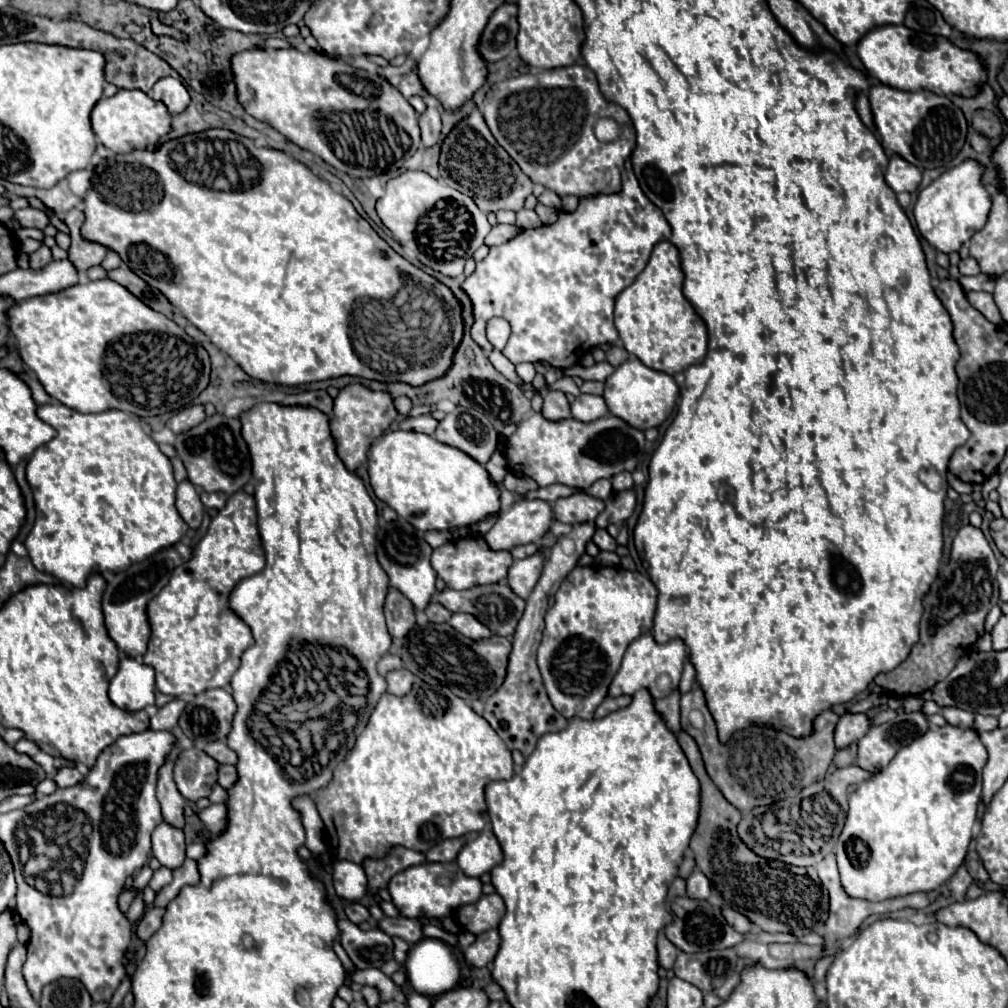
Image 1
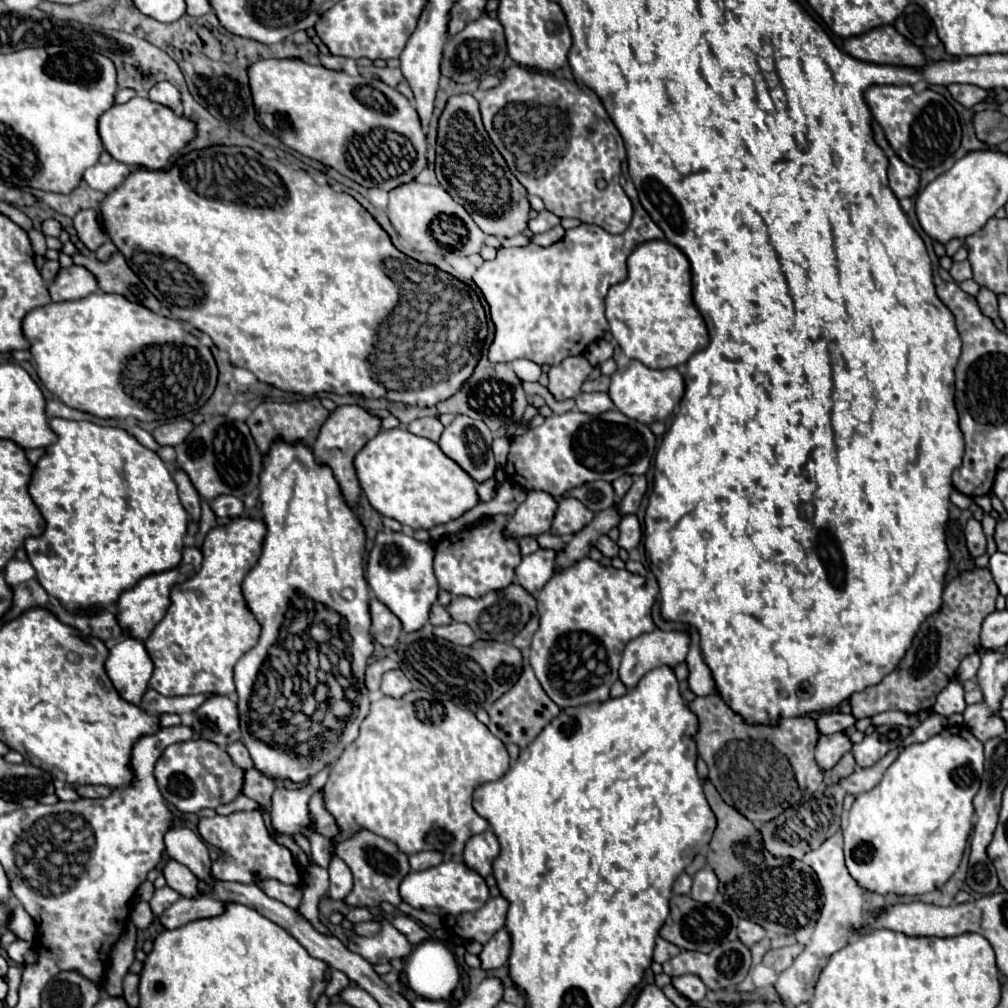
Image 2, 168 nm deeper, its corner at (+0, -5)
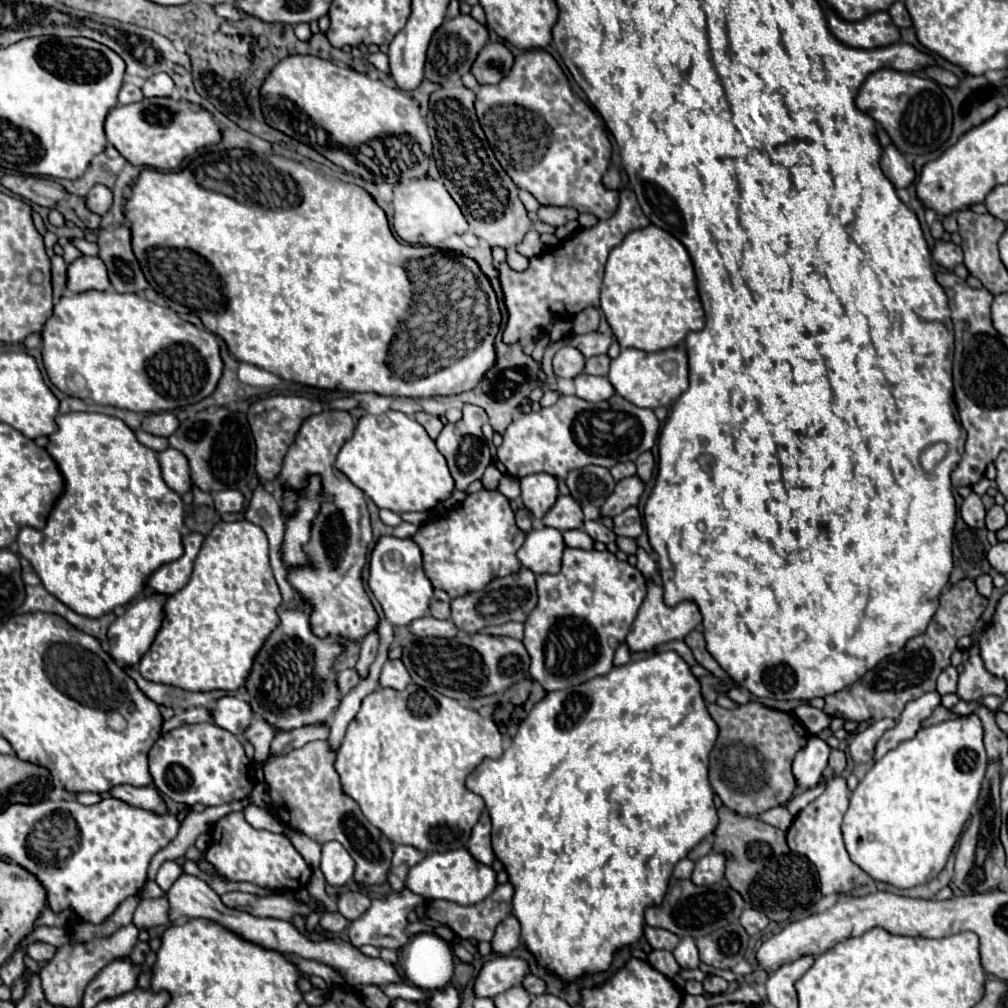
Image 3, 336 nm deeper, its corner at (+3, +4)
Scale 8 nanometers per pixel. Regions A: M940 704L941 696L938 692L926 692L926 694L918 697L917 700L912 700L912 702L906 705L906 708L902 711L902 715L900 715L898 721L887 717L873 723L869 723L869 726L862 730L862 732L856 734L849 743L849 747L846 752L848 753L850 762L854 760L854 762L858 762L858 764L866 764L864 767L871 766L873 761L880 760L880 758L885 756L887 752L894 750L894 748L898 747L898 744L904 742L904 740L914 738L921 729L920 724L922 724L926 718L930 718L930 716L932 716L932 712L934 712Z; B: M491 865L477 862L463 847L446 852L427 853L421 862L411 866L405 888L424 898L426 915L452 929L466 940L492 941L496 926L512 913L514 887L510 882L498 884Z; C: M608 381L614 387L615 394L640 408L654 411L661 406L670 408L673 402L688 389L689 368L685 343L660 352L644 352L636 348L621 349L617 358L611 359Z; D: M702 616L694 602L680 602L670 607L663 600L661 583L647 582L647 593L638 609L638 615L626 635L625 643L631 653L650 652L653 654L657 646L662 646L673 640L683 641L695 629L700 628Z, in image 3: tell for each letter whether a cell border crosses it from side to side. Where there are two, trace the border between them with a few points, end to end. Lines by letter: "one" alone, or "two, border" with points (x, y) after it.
A: two, border (895, 721), (877, 741), (872, 756), (873, 760)
B: two, border (497, 883), (480, 901), (469, 905), (445, 899), (431, 899), (426, 902)
C: one
D: one

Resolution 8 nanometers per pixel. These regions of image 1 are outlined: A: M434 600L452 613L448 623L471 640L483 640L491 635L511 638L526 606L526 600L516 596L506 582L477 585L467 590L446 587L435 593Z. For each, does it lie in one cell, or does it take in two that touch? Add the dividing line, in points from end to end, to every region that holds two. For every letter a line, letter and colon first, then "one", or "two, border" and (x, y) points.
A: two, border (452, 613), (466, 612), (474, 615), (493, 634)

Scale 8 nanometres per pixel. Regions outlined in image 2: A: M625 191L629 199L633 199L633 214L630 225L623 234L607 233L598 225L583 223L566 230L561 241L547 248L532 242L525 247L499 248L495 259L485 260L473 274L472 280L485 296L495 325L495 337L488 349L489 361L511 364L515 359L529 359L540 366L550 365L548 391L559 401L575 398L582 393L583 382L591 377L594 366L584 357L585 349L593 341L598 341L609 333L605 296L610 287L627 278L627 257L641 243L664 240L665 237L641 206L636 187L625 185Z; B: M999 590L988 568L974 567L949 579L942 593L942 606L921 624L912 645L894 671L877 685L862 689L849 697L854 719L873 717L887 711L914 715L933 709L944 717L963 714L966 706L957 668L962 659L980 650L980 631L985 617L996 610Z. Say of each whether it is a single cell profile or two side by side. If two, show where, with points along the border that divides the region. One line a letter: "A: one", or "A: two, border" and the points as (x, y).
A: two, border (583, 355), (567, 356), (559, 363), (551, 366)
B: two, border (956, 678), (953, 678), (936, 695), (932, 707)

